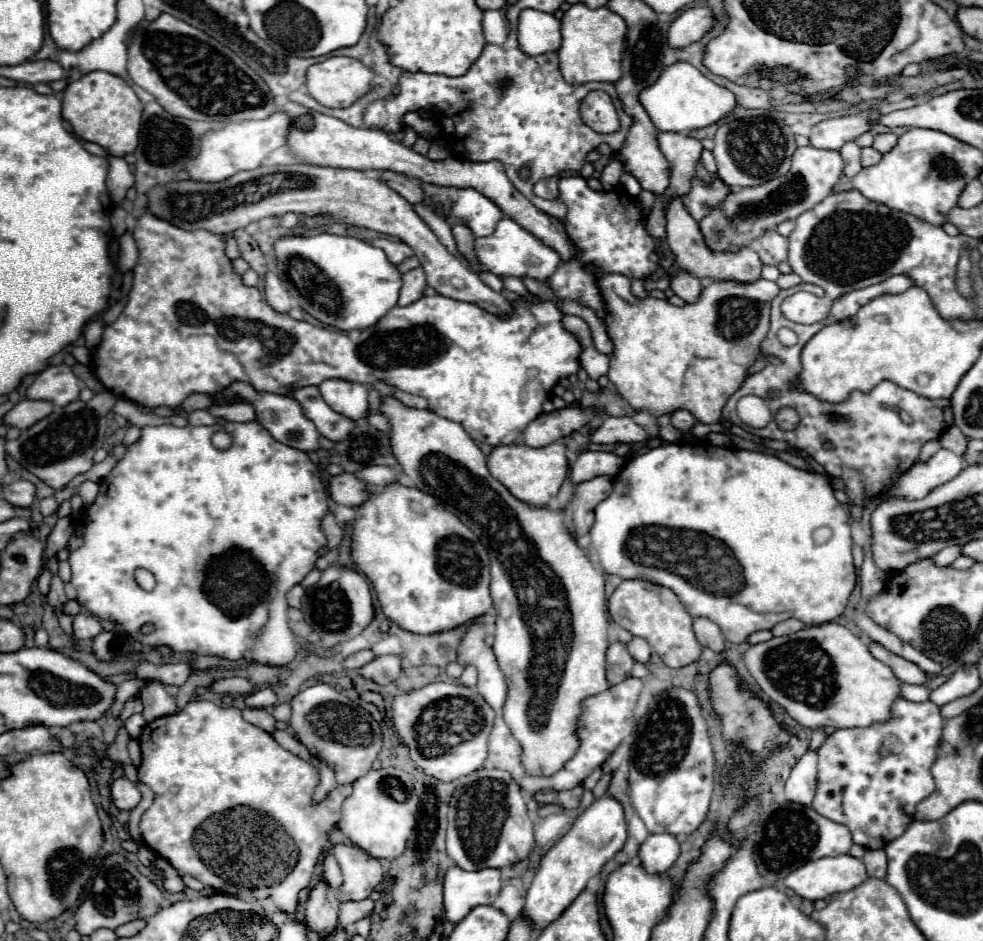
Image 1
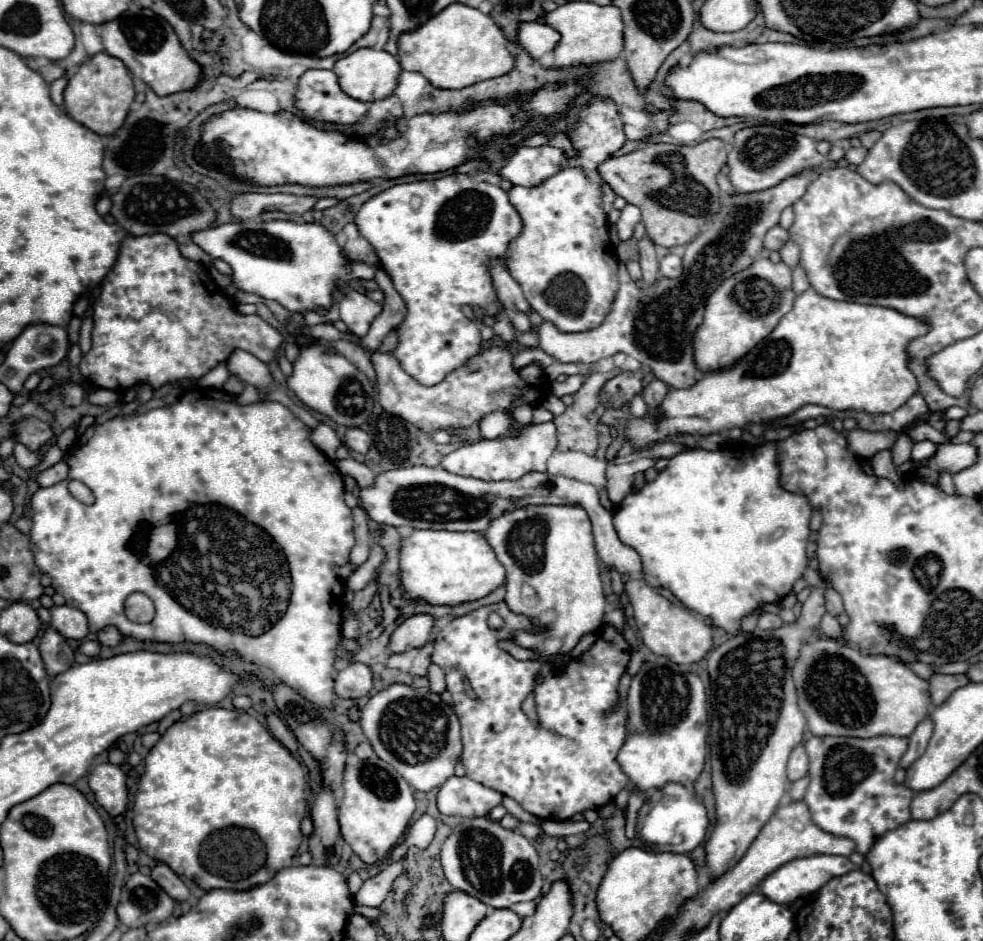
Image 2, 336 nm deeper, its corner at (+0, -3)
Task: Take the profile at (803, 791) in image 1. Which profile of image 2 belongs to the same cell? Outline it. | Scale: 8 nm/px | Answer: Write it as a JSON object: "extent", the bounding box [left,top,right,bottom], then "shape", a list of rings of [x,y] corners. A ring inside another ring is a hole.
{"extent":[787,745,809,781],"shape":[[[797,745],[789,757],[789,765],[787,765],[787,777],[789,781],[797,781],[801,779],[803,775],[807,775],[807,767],[809,767],[809,761],[807,761],[807,753],[805,753],[805,747],[803,745]]]}

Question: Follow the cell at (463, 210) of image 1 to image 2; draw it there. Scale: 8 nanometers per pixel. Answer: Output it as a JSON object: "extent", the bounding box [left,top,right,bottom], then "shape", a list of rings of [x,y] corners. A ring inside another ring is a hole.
{"extent":[355,173,521,385],"shape":[[[453,173],[435,181],[395,185],[375,195],[363,203],[355,223],[361,229],[361,235],[377,249],[385,273],[391,277],[397,293],[405,299],[409,309],[405,321],[397,327],[399,347],[395,349],[395,357],[417,381],[423,385],[435,385],[481,349],[479,329],[461,309],[463,305],[477,305],[483,307],[487,315],[493,315],[493,309],[497,309],[497,293],[489,281],[489,271],[483,269],[489,259],[505,255],[509,241],[521,233],[521,217],[501,187],[473,183],[467,175]]]}

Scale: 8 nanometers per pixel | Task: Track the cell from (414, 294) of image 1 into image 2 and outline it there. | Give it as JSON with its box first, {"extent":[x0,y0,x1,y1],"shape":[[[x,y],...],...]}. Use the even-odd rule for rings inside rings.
{"extent":[341,289,383,337],"shape":[[[355,289],[347,291],[341,299],[341,321],[349,327],[349,331],[357,337],[365,337],[375,317],[383,311],[381,303],[371,301],[365,293]]]}

